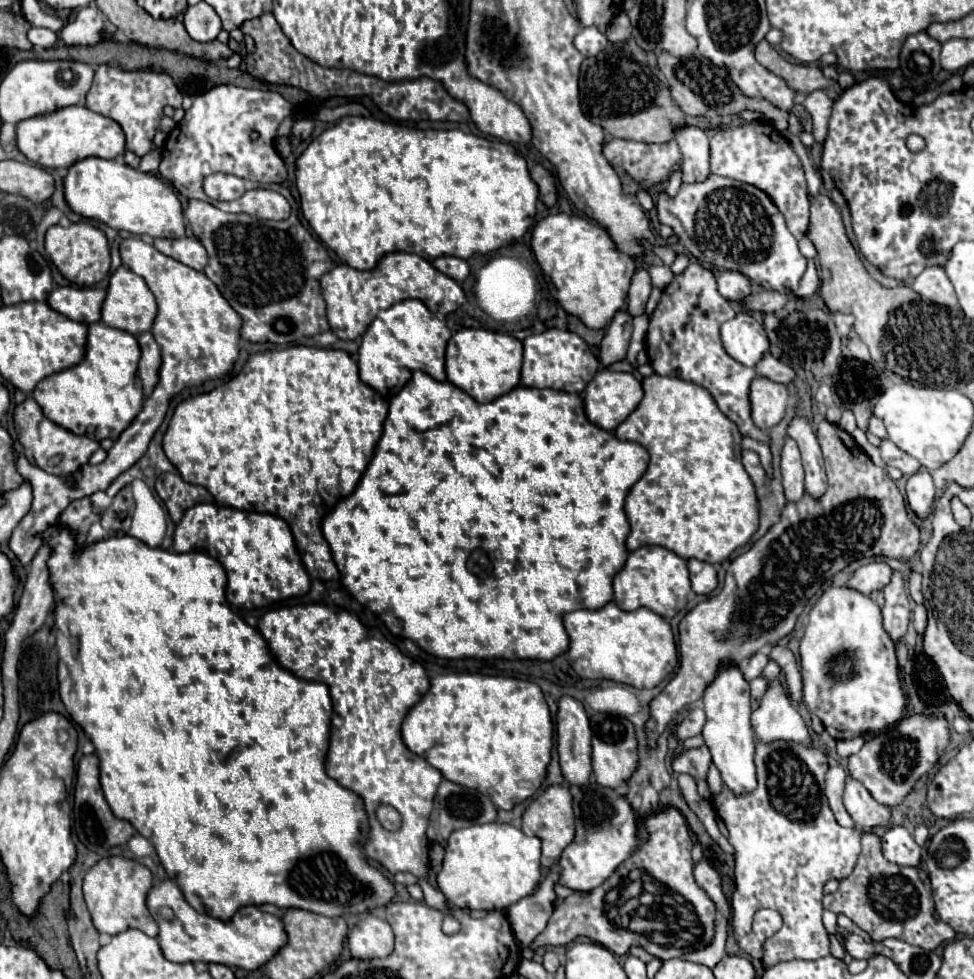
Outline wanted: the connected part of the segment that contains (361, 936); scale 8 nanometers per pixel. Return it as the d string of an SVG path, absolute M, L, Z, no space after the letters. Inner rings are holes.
M372 913L362 915L356 927L348 933L348 949L352 957L358 959L390 955L392 947L394 947L394 935L390 923Z

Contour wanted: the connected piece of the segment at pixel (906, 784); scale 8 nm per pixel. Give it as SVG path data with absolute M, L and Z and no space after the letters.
M912 715L904 717L896 727L874 735L864 743L864 747L850 755L848 771L850 775L860 781L870 795L882 805L898 805L916 785L916 781L928 773L934 763L940 759L944 749L950 741L950 727L944 715Z

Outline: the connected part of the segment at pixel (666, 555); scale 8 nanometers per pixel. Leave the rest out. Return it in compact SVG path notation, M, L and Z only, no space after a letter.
M640 547L632 551L624 567L614 577L614 603L624 611L646 607L664 619L672 619L686 607L686 593L690 593L690 577L686 559L664 547Z

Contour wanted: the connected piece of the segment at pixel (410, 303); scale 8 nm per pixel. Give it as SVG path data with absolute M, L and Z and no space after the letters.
M404 299L390 309L380 311L362 335L362 343L358 349L360 379L386 399L394 397L406 385L410 373L416 369L428 373L436 381L444 381L444 351L448 339L450 329L445 321L436 319L422 301Z

